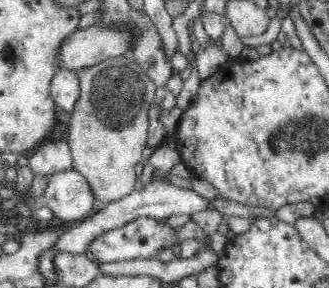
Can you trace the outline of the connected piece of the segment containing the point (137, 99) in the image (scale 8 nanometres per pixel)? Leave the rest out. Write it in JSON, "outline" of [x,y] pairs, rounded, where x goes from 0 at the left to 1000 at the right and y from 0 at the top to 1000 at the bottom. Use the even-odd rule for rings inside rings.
{"outline":[[[392,191],[316,201],[283,229],[228,247],[240,274],[240,333],[219,372],[204,486],[219,535],[219,583],[274,632],[289,691],[328,705],[410,660],[456,385],[477,372],[471,313],[486,299]]]}

